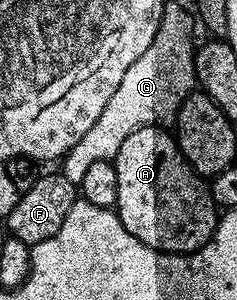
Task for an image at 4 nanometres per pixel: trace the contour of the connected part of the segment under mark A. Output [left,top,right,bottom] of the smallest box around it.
[115,126,219,255]

